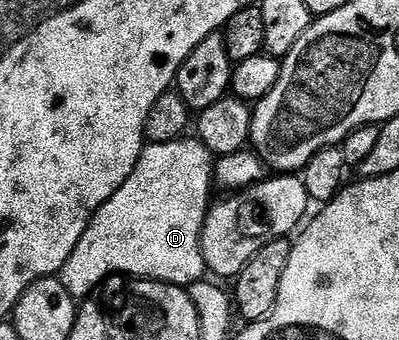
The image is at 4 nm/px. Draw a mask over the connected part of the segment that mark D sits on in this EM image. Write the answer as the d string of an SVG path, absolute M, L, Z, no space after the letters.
M182 138L162 144L146 143L127 182L123 182L123 186L119 186L119 190L115 190L108 202L93 215L83 238L79 238L75 250L71 250L71 258L67 258L61 267L59 279L67 294L71 294L78 302L84 301L94 295L93 291L108 276L116 272L128 278L157 280L160 284L178 286L188 286L206 279L207 269L201 253L201 231L205 225L205 215L211 207L209 191L215 188L214 163L213 153L196 138Z

